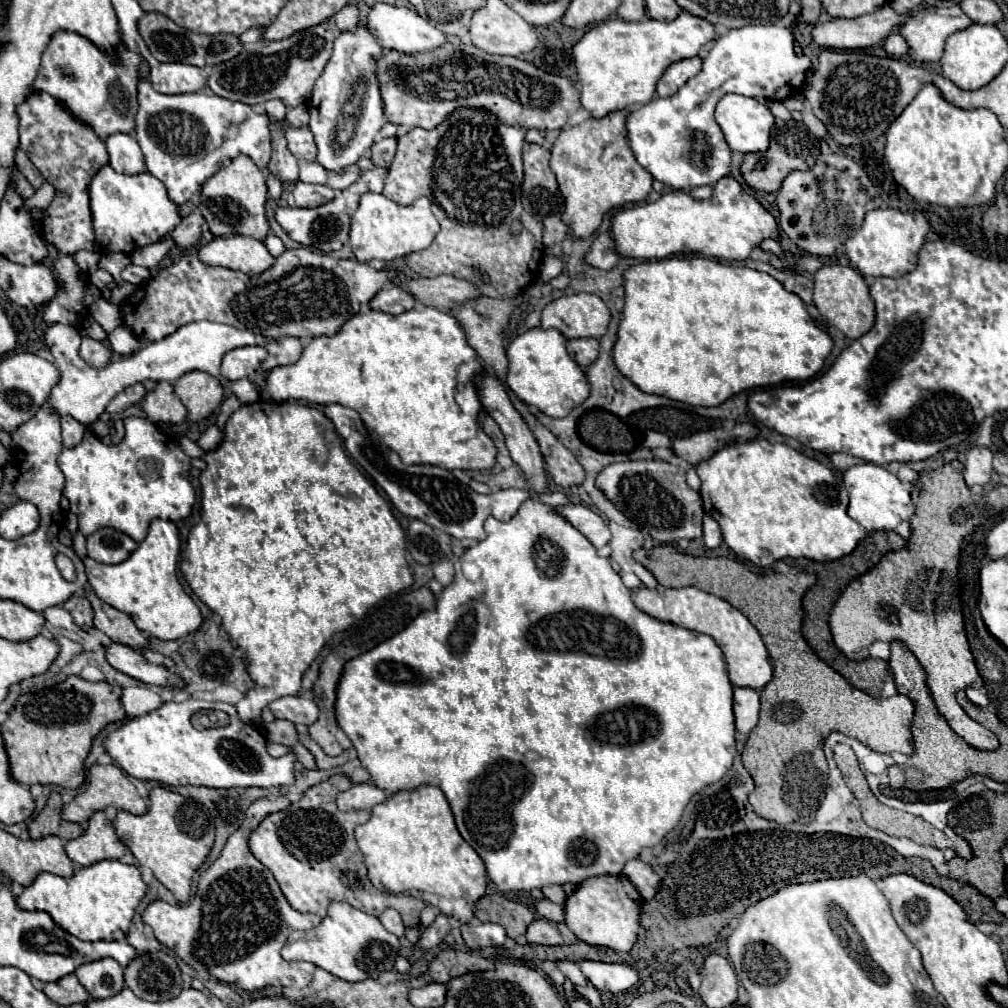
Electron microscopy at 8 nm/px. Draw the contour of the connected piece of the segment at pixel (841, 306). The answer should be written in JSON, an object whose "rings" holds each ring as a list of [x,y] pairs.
{"rings":[[[839,264],[823,266],[823,268],[819,268],[819,272],[815,272],[813,280],[815,280],[813,304],[819,310],[823,324],[835,326],[837,330],[841,330],[851,340],[867,334],[873,328],[875,304],[871,300],[869,286],[867,286],[865,278],[855,268],[839,266]]]}

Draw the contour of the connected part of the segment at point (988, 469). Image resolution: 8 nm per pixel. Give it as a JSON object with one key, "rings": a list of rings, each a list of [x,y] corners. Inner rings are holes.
{"rings":[[[973,446],[967,452],[967,460],[965,460],[965,482],[967,486],[985,486],[991,480],[991,472],[993,472],[993,452],[983,448],[983,446]]]}

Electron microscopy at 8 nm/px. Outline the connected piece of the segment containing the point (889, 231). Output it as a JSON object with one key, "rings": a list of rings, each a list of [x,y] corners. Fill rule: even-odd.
{"rings":[[[895,208],[871,210],[865,214],[863,226],[851,238],[845,240],[845,254],[849,256],[851,262],[855,262],[855,266],[863,276],[899,278],[915,270],[915,264],[919,260],[919,250],[929,230],[931,222],[921,210],[915,212],[901,212]]]}

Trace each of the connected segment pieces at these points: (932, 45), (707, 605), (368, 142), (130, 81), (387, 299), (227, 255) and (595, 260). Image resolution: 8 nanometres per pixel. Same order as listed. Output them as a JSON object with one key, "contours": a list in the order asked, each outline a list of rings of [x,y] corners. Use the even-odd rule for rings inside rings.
{"contours":[[[[961,6],[951,8],[921,8],[903,26],[899,34],[909,46],[909,58],[913,62],[937,62],[943,56],[943,44],[949,34],[965,30],[973,20],[961,10]]],[[[641,586],[633,592],[633,602],[639,610],[647,612],[649,616],[653,616],[657,620],[673,622],[677,626],[709,634],[717,642],[717,646],[723,650],[727,668],[729,668],[729,678],[735,686],[749,686],[749,688],[759,690],[771,680],[773,668],[771,668],[767,648],[765,648],[757,628],[749,622],[747,616],[743,616],[737,608],[733,608],[723,598],[707,594],[693,586],[679,588],[679,590],[663,590],[663,592]]],[[[365,26],[355,32],[343,32],[335,40],[333,54],[317,78],[311,96],[309,128],[317,144],[317,162],[331,172],[343,172],[359,158],[369,156],[375,138],[385,124],[383,102],[375,78],[375,58],[381,48]]],[[[55,32],[41,58],[41,70],[35,78],[33,90],[47,92],[75,116],[75,120],[95,128],[95,134],[105,140],[115,132],[131,134],[137,114],[137,84],[145,58],[133,50],[119,50],[117,54],[103,52],[77,32]],[[71,72],[71,76],[67,76]]],[[[389,284],[373,296],[373,300],[369,302],[369,308],[377,312],[385,312],[385,314],[403,314],[403,312],[409,312],[413,304],[415,300],[411,294],[407,294],[397,284]]],[[[221,236],[199,248],[199,260],[245,274],[261,274],[275,264],[267,246],[249,236]]],[[[599,234],[593,244],[591,244],[591,250],[585,258],[587,264],[595,266],[595,268],[601,268],[601,270],[611,270],[619,260],[619,254],[615,250],[615,240],[611,234]]]]}

